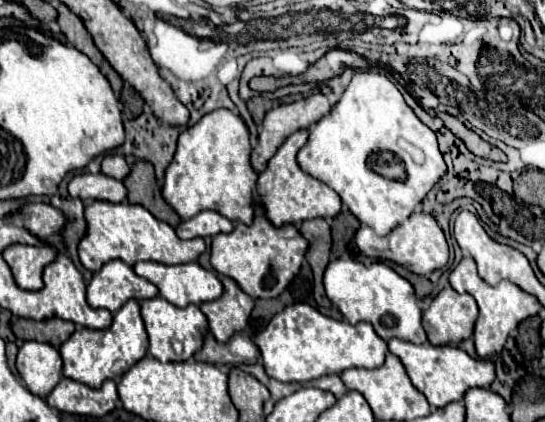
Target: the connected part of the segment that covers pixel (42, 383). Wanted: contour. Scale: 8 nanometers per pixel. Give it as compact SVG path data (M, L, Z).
M23 342L17 354L17 370L31 394L45 398L61 380L63 360L57 348L43 342Z

